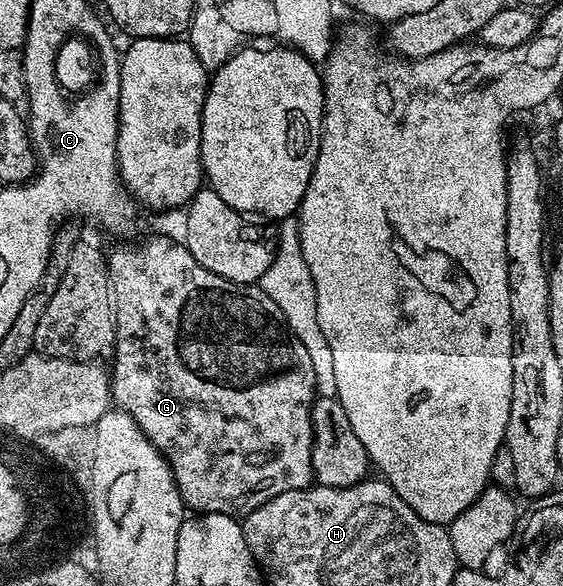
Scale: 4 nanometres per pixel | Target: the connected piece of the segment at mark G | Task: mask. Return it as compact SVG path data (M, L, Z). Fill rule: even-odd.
M151 236L136 248L119 248L112 256L108 255L106 261L115 314L113 349L115 365L110 365L109 368L111 399L114 407L118 411L128 412L133 422L137 422L137 426L142 430L143 437L158 452L163 453L171 473L175 475L175 482L179 485L179 493L184 505L195 514L216 512L239 518L252 512L254 508L261 507L265 502L277 498L279 494L308 487L313 480L311 406L317 399L313 358L309 358L309 350L301 346L299 339L292 336L277 302L273 302L269 294L265 294L262 288L254 284L234 284L213 274L213 270L205 270L205 266L201 266L201 262L197 262L193 254L189 254L186 243L171 244L167 236Z

